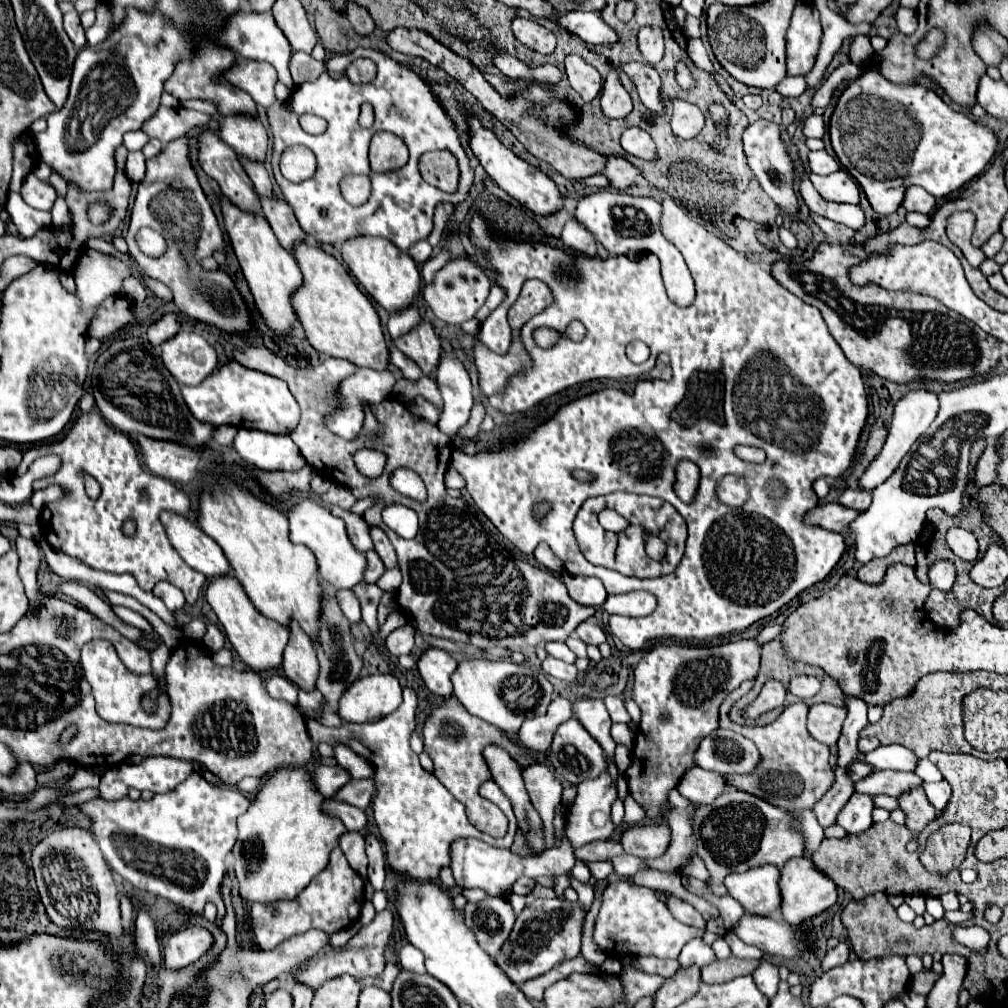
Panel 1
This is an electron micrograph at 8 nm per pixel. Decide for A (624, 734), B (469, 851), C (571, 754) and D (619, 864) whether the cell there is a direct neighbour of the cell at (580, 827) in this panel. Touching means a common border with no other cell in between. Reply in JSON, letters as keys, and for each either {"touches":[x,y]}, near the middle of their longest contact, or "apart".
{"A":"apart","B":{"touches":[568,841]},"C":{"touches":[592,778]},"D":"apart"}

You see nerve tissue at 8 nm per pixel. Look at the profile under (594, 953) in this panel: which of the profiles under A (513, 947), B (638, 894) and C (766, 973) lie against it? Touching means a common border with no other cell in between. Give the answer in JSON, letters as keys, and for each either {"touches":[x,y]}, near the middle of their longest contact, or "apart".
{"A":{"touches":[581,934]},"B":{"touches":[594,926]},"C":"apart"}

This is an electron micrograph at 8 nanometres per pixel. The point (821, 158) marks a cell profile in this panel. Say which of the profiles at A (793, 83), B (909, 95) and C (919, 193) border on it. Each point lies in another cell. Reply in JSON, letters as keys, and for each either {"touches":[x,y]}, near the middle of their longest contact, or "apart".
{"A":"apart","B":{"touches":[839,161]},"C":"apart"}

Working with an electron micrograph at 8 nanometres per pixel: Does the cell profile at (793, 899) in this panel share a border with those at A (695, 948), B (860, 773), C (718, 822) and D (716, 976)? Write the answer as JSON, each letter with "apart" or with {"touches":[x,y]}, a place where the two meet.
{"A":"apart","B":"apart","C":{"touches":[791,859]},"D":"apart"}

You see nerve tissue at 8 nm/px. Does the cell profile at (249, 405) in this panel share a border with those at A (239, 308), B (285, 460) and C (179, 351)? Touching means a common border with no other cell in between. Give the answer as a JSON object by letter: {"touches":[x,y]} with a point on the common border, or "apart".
{"A":"apart","B":{"touches":[264,431]},"C":{"touches":[201,382]}}

